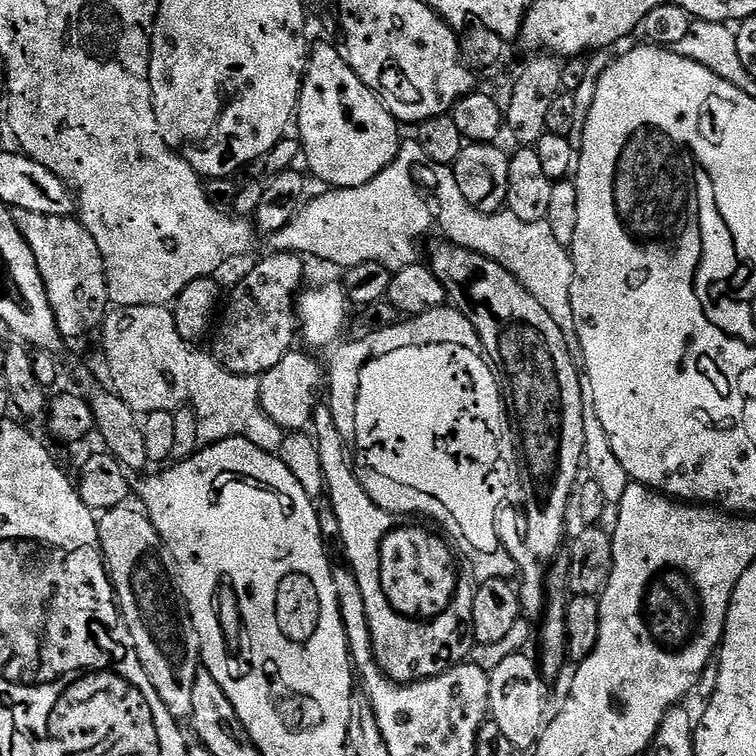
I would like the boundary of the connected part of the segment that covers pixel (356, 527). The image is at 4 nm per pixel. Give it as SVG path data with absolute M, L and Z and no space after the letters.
M320 404L314 409L312 432L316 444L319 446L325 493L330 498L328 504L335 517L338 518L338 540L339 543L342 542L346 552L347 565L358 582L361 592L378 592L378 582L376 582L376 570L378 570L376 538L380 538L382 530L388 528L388 524L396 524L395 517L382 510L366 494L365 488L362 487L361 482L356 477L355 470L348 457L346 443L333 420L329 405Z

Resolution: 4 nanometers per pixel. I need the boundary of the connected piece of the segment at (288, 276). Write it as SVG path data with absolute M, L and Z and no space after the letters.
M273 251L271 255L258 261L233 286L224 313L223 308L219 313L220 325L215 325L216 337L210 352L226 372L259 377L293 351L292 339L298 336L298 293L304 280L305 261L294 252Z

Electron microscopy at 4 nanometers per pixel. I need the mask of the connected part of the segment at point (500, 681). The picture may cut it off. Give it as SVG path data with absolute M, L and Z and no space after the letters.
M510 654L489 671L491 719L517 749L525 752L535 747L546 723L542 682L544 680L535 659L524 654Z

